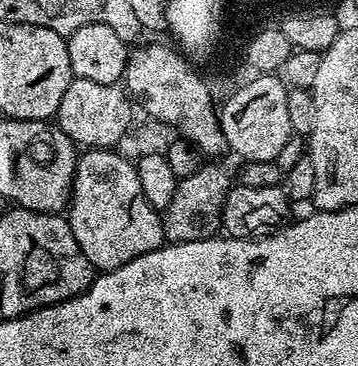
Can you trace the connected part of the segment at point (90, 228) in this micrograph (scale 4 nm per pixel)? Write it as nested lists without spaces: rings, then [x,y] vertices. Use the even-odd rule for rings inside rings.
[[[91,148],[79,155],[78,169],[74,172],[74,190],[70,193],[68,219],[72,234],[76,234],[76,242],[80,242],[80,250],[84,250],[84,258],[88,258],[95,270],[102,272],[111,272],[113,268],[132,262],[132,258],[140,258],[140,254],[161,248],[166,240],[159,209],[152,207],[148,198],[144,198],[135,161],[108,148]]]

